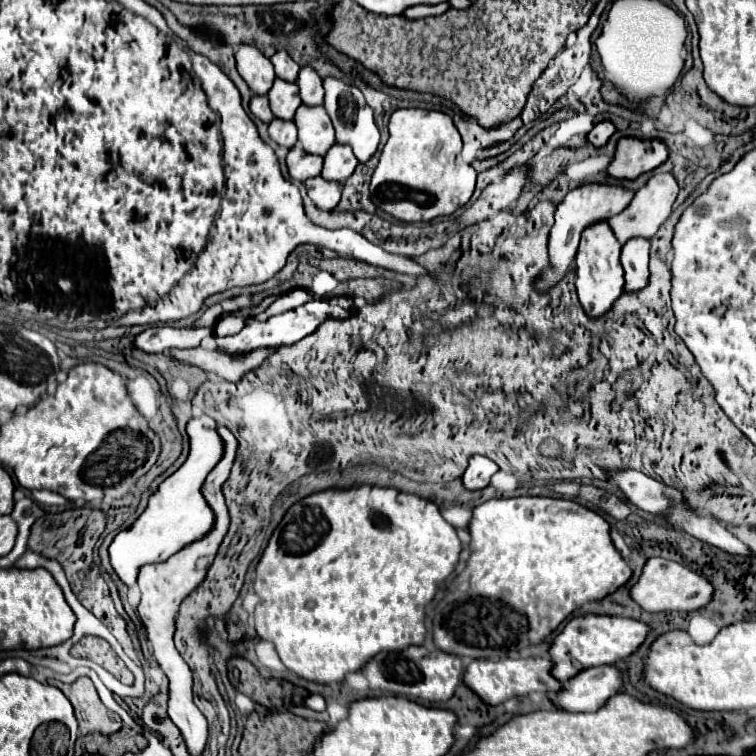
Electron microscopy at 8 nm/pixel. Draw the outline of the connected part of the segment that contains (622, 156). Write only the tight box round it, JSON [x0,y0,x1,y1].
[607,137,669,179]

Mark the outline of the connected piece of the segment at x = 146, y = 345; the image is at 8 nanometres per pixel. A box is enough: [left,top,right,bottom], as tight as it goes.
[133,327,213,353]

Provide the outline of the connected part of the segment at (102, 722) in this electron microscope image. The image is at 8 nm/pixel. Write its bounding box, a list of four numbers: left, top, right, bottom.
[57,677,121,735]

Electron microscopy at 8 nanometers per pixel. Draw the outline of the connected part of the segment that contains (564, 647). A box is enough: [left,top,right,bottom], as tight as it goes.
[549,615,649,681]

